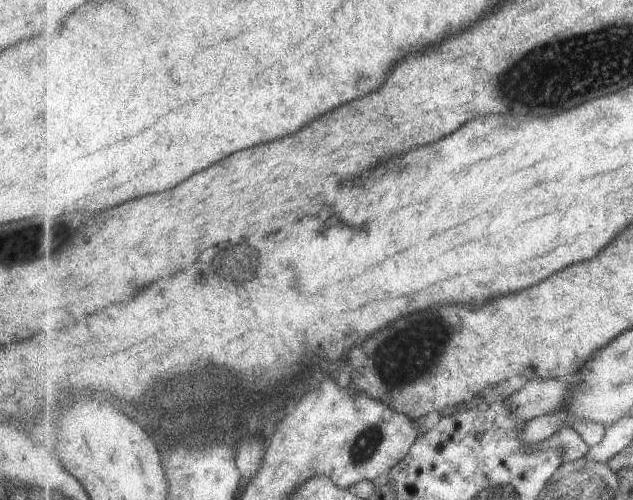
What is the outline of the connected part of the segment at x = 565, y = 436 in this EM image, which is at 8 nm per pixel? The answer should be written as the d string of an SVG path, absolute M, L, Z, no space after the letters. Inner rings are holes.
M568 425L561 426L554 435L545 437L544 441L539 441L534 444L534 447L539 451L540 449L548 449L548 447L558 447L562 451L561 465L581 458L589 449L580 435Z

